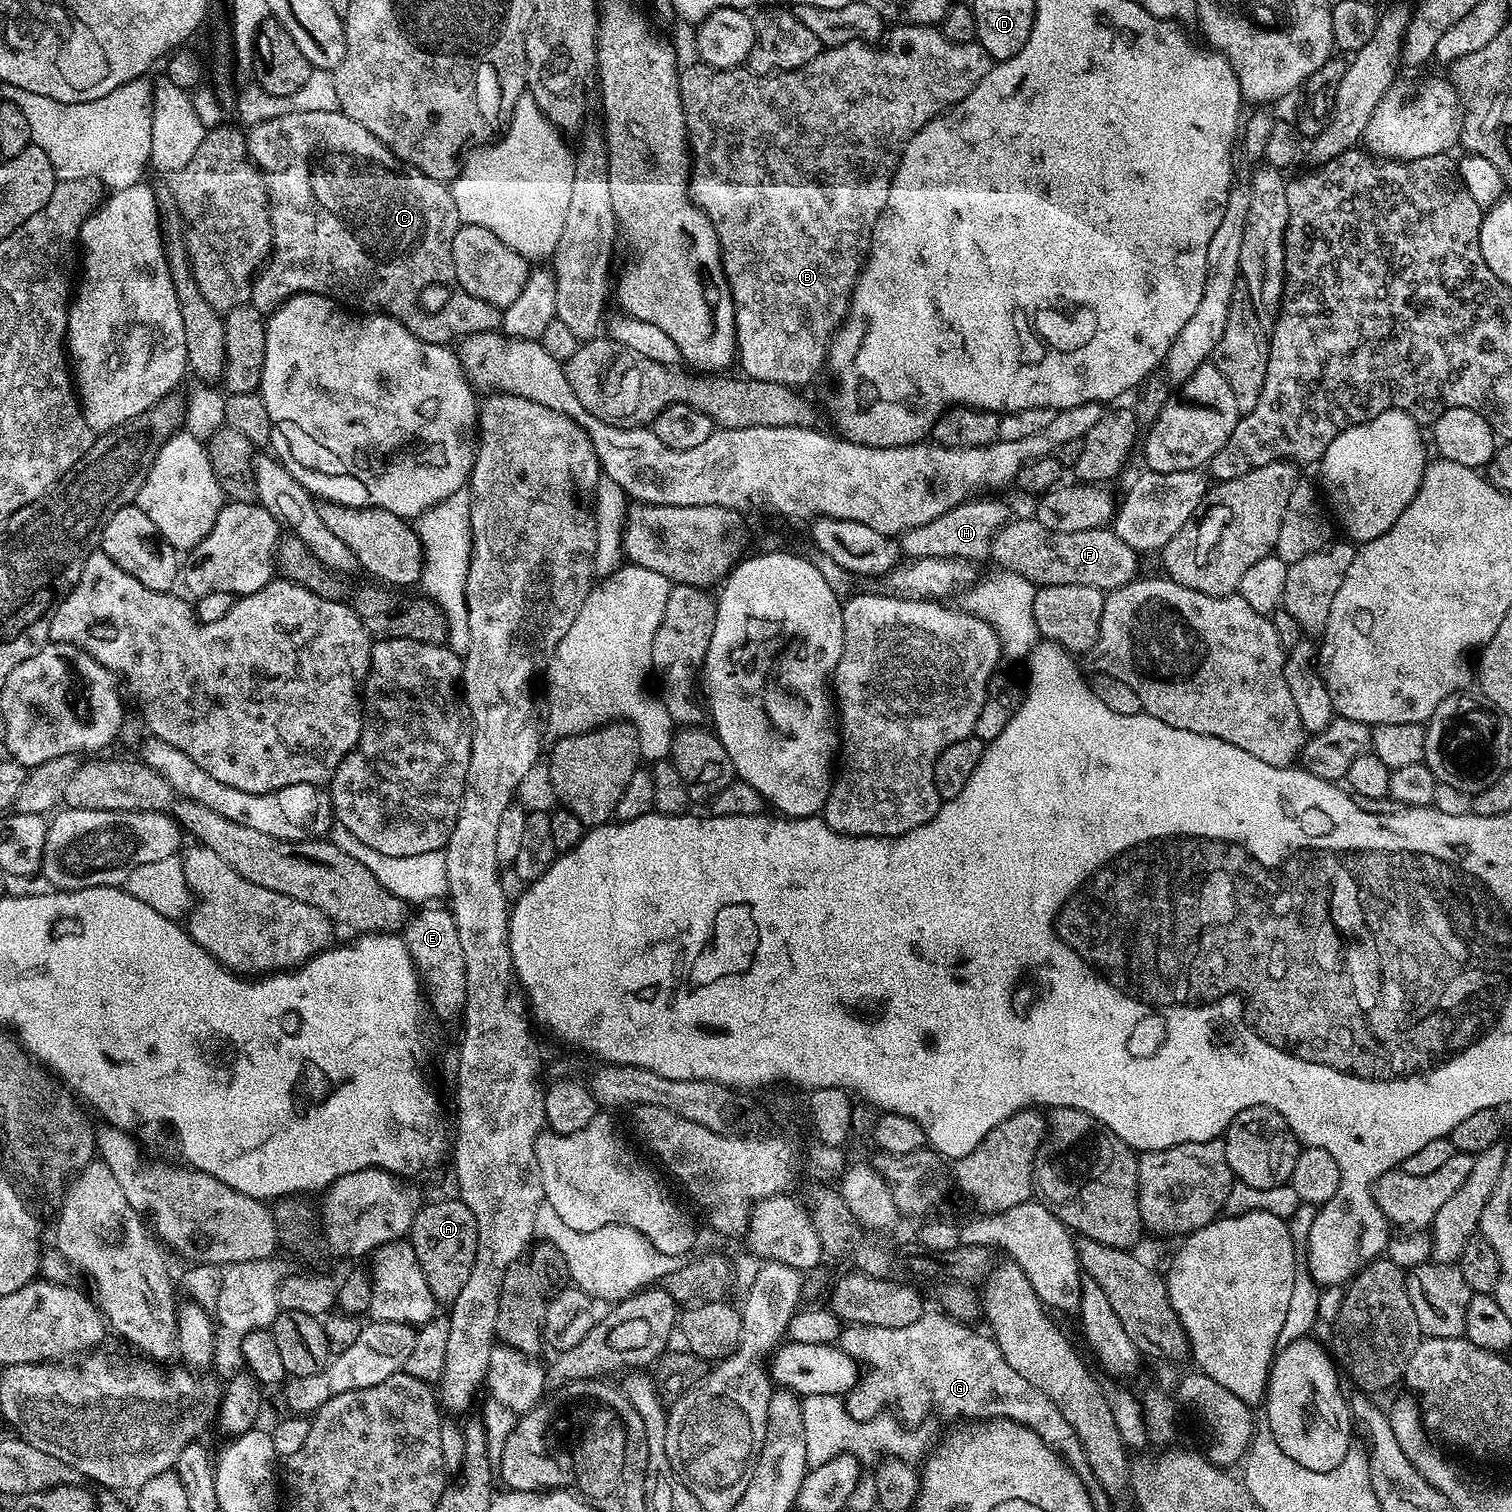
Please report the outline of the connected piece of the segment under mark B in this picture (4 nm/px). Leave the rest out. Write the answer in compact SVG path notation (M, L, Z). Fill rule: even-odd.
M901 22L889 31L877 46L872 42L855 40L837 48L824 48L810 62L789 72L778 72L759 76L747 67L711 68L703 62L695 62L680 73L680 101L686 118L688 146L690 149L690 179L688 194L710 218L720 243L720 257L728 285L734 298L736 311L736 360L745 377L762 382L778 382L804 386L825 367L828 359L828 345L836 335L836 329L844 323L848 314L848 301L852 298L852 288L864 267L868 242L874 222L879 218L888 201L888 191L892 185L892 175L896 172L896 162L904 145L922 126L934 117L948 111L970 90L978 86L980 79L992 69L994 63L988 51L979 44L955 44L950 42L935 27Z

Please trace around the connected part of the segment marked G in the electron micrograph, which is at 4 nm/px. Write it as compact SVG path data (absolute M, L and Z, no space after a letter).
M925 1311L918 1322L910 1322L910 1326L897 1328L883 1328L882 1326L866 1326L865 1324L848 1324L841 1327L838 1347L850 1358L854 1358L862 1371L856 1384L846 1394L846 1403L849 1414L855 1419L866 1420L875 1415L891 1410L899 1417L900 1423L907 1426L917 1426L931 1417L933 1413L945 1421L967 1418L969 1421L978 1420L1013 1420L1015 1424L1026 1426L1034 1430L1049 1446L1073 1469L1080 1470L1087 1465L1088 1459L1084 1448L1080 1444L1078 1434L1062 1418L1062 1412L1038 1386L1030 1386L1022 1374L1017 1374L1006 1362L1002 1350L997 1346L991 1335L975 1332L967 1328L967 1323L957 1317L945 1314L943 1311Z

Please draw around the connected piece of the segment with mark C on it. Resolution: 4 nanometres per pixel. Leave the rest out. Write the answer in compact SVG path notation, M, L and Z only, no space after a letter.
M339 110L334 112L291 112L282 114L278 118L270 118L266 122L251 125L247 129L246 143L252 163L264 173L264 184L268 187L268 213L272 223L272 251L252 282L250 303L258 311L271 314L290 296L297 296L300 292L319 292L332 297L341 305L351 306L356 310L394 316L406 326L406 330L410 330L410 334L431 344L448 346L453 343L452 339L455 341L457 338L469 336L471 332L491 332L501 327L501 309L495 308L490 302L482 302L482 298L474 298L470 294L466 294L466 290L462 290L456 277L452 247L454 246L454 234L459 230L462 221L458 214L458 206L454 206L451 187L445 181L430 178L426 174L422 174L422 170L405 164L381 140L374 138L374 134L370 134L370 130L366 130L366 126L358 126L358 122L354 122L354 118L344 115Z

